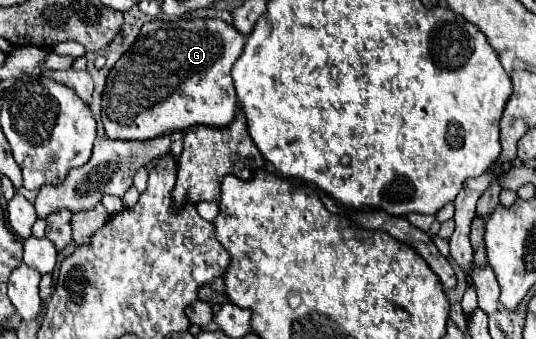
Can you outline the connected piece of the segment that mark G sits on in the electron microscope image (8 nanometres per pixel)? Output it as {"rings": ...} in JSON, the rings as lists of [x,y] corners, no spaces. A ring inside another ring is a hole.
{"rings":[[[219,17],[193,19],[193,21],[149,21],[141,27],[135,43],[121,55],[107,77],[103,91],[101,121],[105,137],[109,139],[153,139],[173,131],[185,131],[193,125],[225,127],[237,113],[237,97],[231,79],[231,67],[243,53],[245,37]]]}

